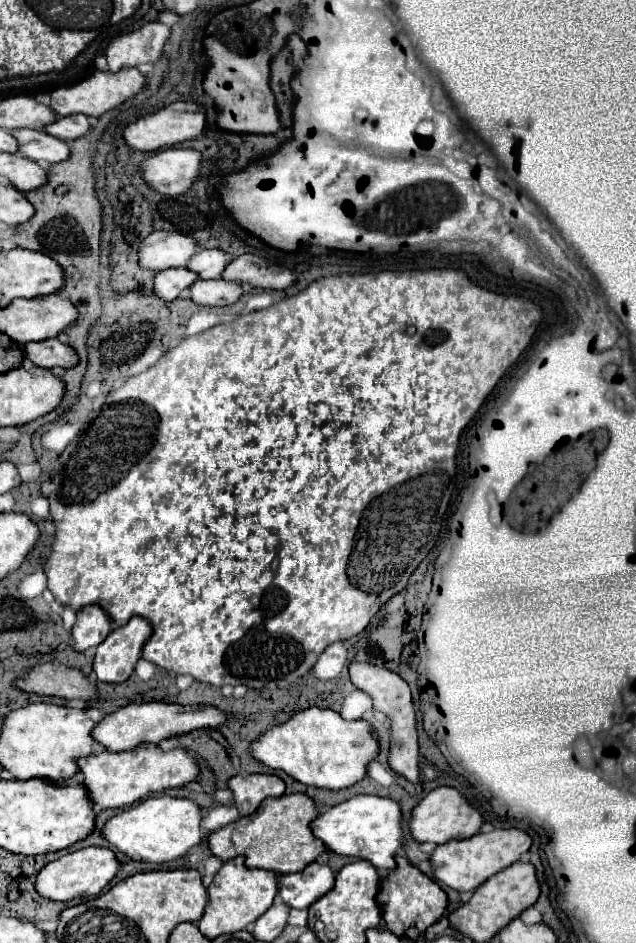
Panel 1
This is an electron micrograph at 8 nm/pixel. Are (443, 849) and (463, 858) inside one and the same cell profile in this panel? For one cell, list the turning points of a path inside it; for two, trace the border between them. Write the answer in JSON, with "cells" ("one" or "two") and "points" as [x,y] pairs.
{"cells":"one","points":[[445,853],[454,862]]}

